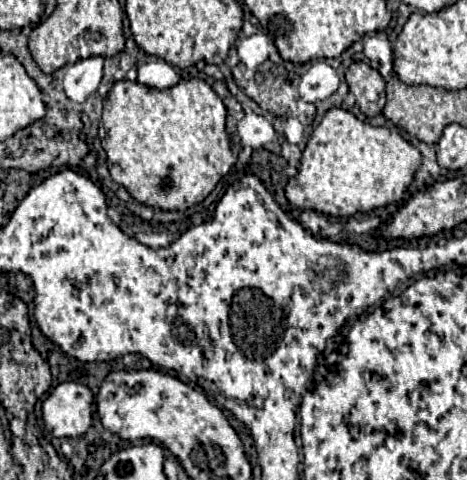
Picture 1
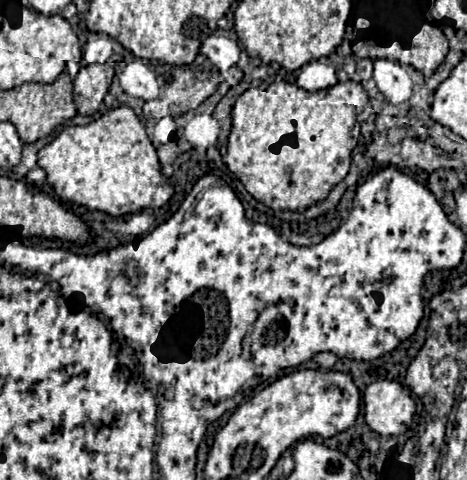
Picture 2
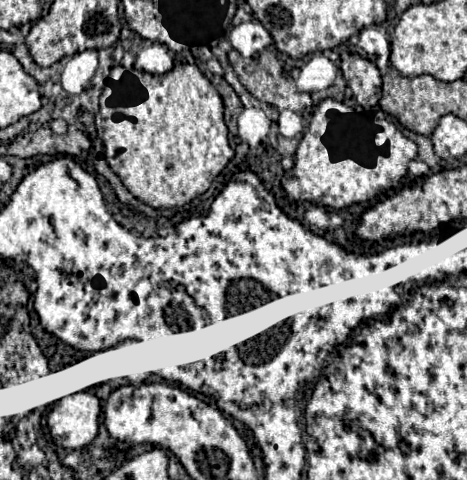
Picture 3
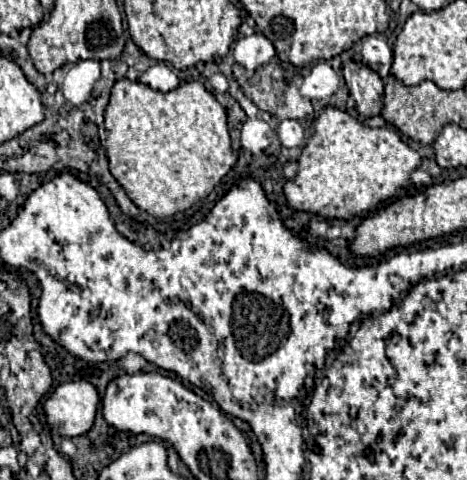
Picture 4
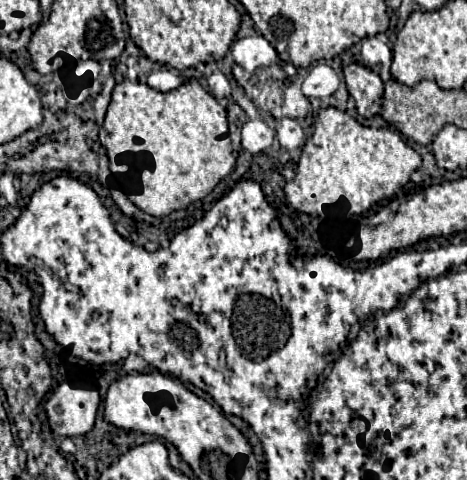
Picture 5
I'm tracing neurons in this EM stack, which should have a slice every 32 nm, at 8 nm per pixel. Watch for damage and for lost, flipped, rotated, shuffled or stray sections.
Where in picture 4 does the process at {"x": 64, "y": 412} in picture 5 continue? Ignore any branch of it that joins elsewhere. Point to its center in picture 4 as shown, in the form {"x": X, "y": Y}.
{"x": 71, "y": 410}

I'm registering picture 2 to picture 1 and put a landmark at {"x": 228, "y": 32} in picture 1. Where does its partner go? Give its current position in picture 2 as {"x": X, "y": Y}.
{"x": 247, "y": 33}

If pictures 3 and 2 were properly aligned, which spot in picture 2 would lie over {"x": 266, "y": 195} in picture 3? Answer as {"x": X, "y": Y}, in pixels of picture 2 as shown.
{"x": 188, "y": 202}

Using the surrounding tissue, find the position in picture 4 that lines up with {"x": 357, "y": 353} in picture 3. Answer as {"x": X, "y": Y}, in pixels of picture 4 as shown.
{"x": 355, "y": 348}

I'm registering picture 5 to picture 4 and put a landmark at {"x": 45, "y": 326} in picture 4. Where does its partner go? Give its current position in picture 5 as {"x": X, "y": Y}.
{"x": 45, "y": 326}

